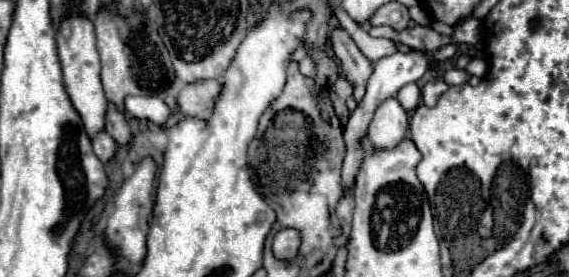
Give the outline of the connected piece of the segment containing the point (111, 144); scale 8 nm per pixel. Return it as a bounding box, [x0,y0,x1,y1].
[93,131,115,161]

